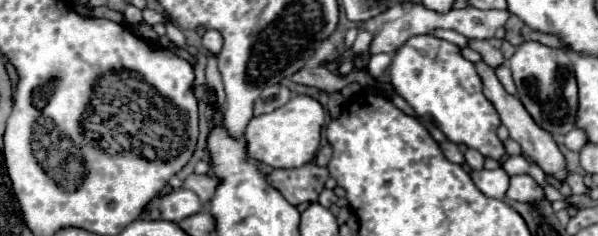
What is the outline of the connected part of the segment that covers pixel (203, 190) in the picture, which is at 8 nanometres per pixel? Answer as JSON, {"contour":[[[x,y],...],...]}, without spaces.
{"contour":[[[191,174],[187,180],[185,180],[185,188],[193,190],[203,204],[211,202],[211,198],[215,196],[215,190],[219,186],[219,178],[217,176],[199,176],[199,174]]]}

